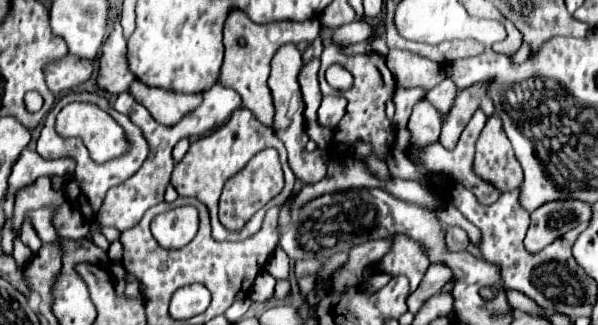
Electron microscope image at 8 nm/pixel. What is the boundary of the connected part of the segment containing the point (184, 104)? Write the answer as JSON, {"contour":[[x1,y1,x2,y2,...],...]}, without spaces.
{"contour":[[140,80,132,82,130,92,154,116,154,120,164,126,180,122,202,102,202,94,176,94,170,90,144,86]]}

